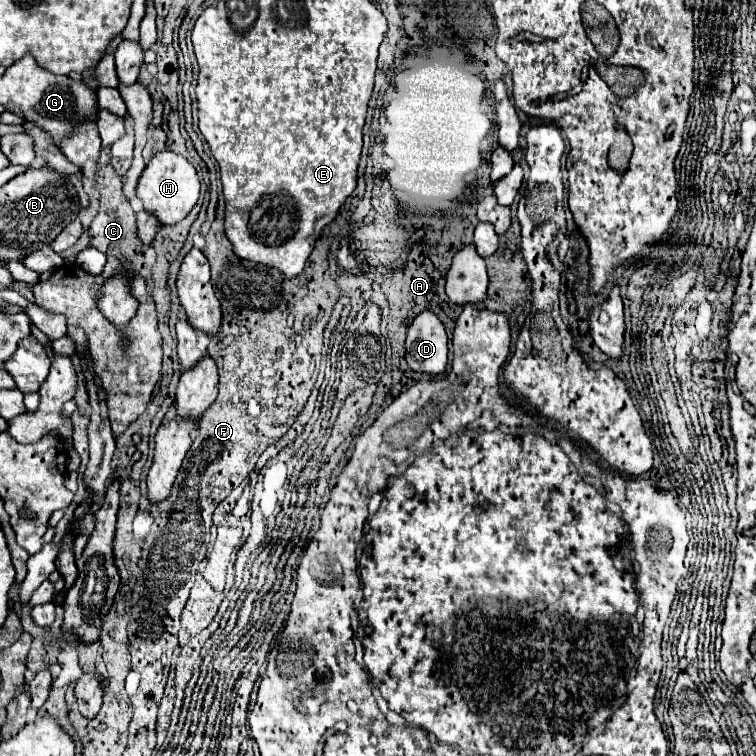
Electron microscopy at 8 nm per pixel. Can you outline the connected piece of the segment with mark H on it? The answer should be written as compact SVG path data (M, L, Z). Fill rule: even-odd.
M162 151L156 153L144 167L136 185L136 197L144 203L144 211L152 213L160 225L174 225L182 221L198 203L200 179L196 175L196 169L182 155Z

